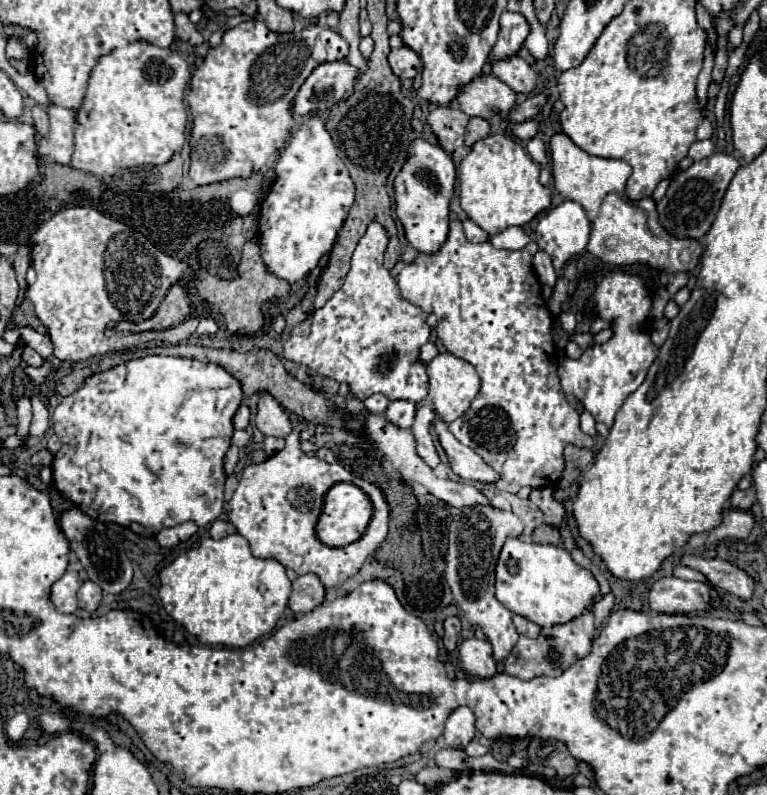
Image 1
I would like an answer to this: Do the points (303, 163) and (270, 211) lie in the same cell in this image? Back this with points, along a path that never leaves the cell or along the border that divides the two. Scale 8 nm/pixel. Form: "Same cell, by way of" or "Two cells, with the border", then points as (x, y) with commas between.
Same cell, by way of (285, 191)

